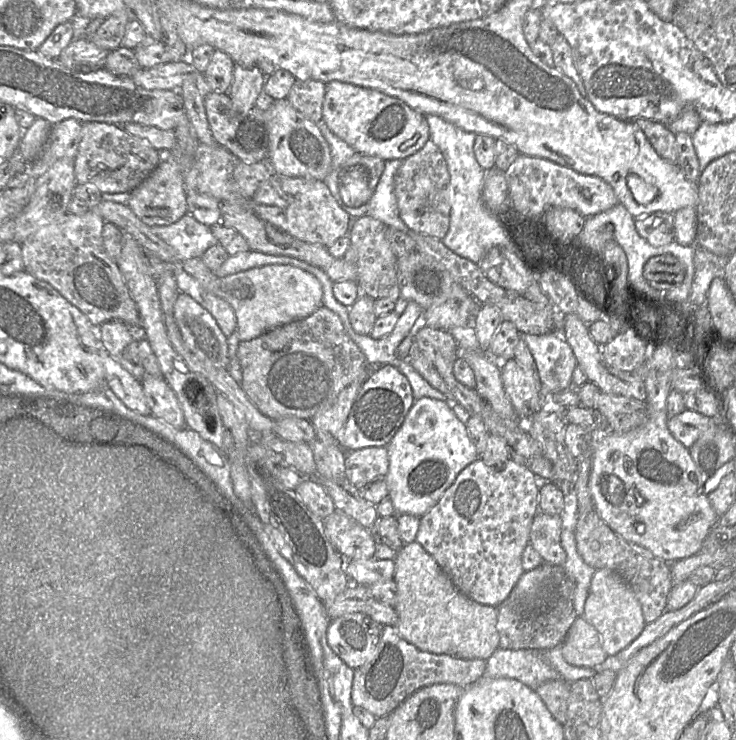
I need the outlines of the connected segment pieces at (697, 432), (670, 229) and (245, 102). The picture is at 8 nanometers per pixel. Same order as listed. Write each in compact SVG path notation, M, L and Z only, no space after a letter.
M686 409L678 415L669 417L667 426L674 438L689 448L715 421L713 418Z
M657 212L636 218L635 228L638 234L654 247L675 241L675 223L672 213Z
M235 65L229 95L241 112L249 112L256 106L267 76L256 67Z

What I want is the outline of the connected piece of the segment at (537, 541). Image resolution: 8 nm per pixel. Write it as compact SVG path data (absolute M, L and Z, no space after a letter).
M538 511L534 517L529 534L529 544L540 554L544 563L563 566L566 552L561 544L562 520Z

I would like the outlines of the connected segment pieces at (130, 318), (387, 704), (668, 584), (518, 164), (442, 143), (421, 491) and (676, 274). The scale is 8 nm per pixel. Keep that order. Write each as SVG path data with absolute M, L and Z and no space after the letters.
M77 183L73 196L91 202L92 208L83 214L67 212L30 235L20 244L22 269L51 284L85 314L94 326L110 320L119 320L129 326L141 326L137 304L117 261L108 255L103 244L105 220L95 211L96 205L102 200L100 190L92 183Z
M383 626L373 658L354 670L352 703L375 717L389 715L407 697L424 687L449 683L467 688L485 675L486 661L463 660L422 651L404 640L393 626Z
M595 509L587 514L579 514L574 535L577 552L587 565L595 570L608 568L626 581L641 605L646 624L656 621L663 614L673 587L671 562L666 562L649 550L623 539L611 530Z
M519 154L504 172L510 204L526 216L537 216L551 207L566 207L591 217L619 204L612 187L597 176L578 173L551 160Z
M436 115L425 117L429 125L430 140L441 150L450 174L450 225L442 241L454 253L479 264L492 247L512 245L497 215L490 212L482 201L486 170L480 166L474 155L473 145L477 134L464 131Z
M430 397L415 400L403 424L388 446L389 468L385 480L389 497L397 514L423 517L440 500L459 473L480 456L472 442L466 424L455 415L451 403Z
M671 254L650 258L643 268L643 277L659 291L678 287L685 279L686 271L681 262Z

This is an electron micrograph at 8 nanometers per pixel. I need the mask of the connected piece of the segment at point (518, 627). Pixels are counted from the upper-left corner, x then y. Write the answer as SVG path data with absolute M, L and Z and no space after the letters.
M553 567L553 577L541 593L527 593L524 597L508 597L497 607L496 628L499 647L504 650L548 650L562 645L577 618L574 609L575 583L563 567Z

